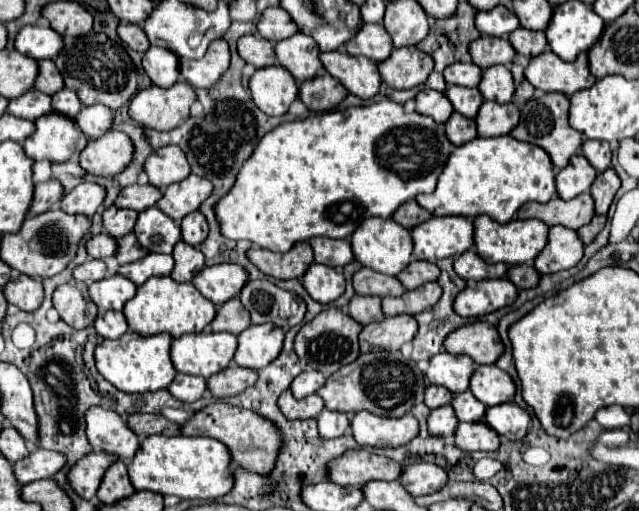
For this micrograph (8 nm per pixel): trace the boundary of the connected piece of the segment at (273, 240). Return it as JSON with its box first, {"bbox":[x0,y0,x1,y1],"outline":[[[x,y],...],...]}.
{"bbox":[215,100,453,252],"outline":[[[381,100],[375,102],[371,106],[359,106],[359,108],[345,108],[345,110],[333,110],[333,112],[325,112],[325,114],[317,114],[317,116],[309,116],[305,120],[295,120],[295,122],[285,122],[281,126],[277,126],[275,130],[267,132],[261,142],[257,144],[253,156],[241,166],[241,172],[235,180],[235,186],[231,188],[231,192],[221,198],[221,202],[217,202],[215,214],[217,220],[221,222],[221,232],[225,238],[231,240],[249,240],[259,248],[267,248],[271,252],[289,252],[297,242],[305,242],[313,236],[327,236],[327,238],[349,238],[363,220],[379,216],[379,218],[391,218],[393,212],[405,204],[407,200],[413,200],[417,194],[425,192],[431,194],[437,186],[437,178],[441,176],[449,156],[451,156],[453,144],[445,134],[445,126],[437,124],[431,116],[423,116],[419,112],[405,112],[401,104],[391,102],[391,100]]]}

